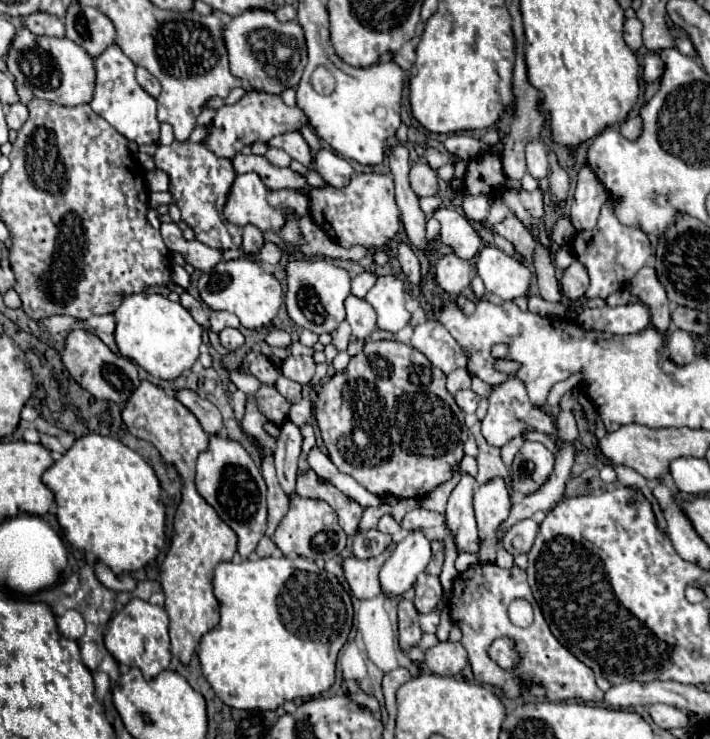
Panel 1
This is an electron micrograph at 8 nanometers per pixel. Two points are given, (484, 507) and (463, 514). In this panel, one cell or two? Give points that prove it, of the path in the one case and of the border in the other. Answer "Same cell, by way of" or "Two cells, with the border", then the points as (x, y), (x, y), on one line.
Two cells, with the border (477, 485), (474, 492), (474, 514), (477, 522), (477, 529), (480, 540)

